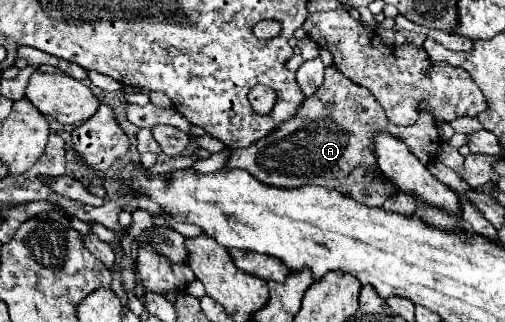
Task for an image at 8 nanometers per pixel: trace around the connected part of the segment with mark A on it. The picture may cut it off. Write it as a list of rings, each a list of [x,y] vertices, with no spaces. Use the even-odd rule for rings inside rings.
[[[326,67],[324,83],[320,89],[302,101],[296,115],[280,123],[270,135],[252,143],[246,149],[232,149],[228,167],[246,169],[262,183],[274,187],[302,187],[302,185],[322,185],[338,189],[358,203],[370,207],[382,205],[398,188],[389,180],[380,179],[382,172],[376,163],[374,153],[374,135],[390,133],[414,151],[422,165],[430,165],[436,159],[436,153],[442,145],[434,115],[430,111],[420,111],[420,117],[410,127],[394,125],[386,119],[386,113],[380,103],[356,83],[350,83],[336,67]]]

